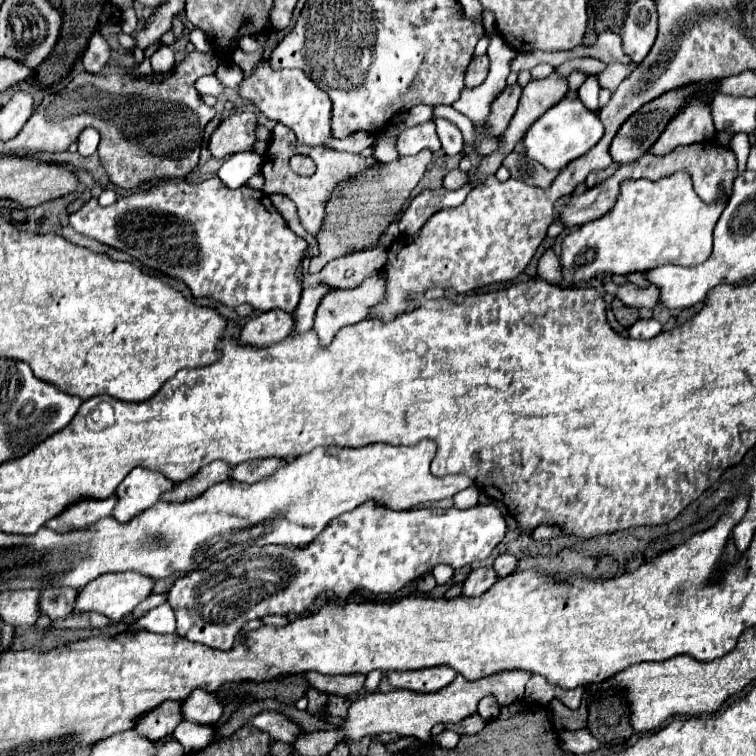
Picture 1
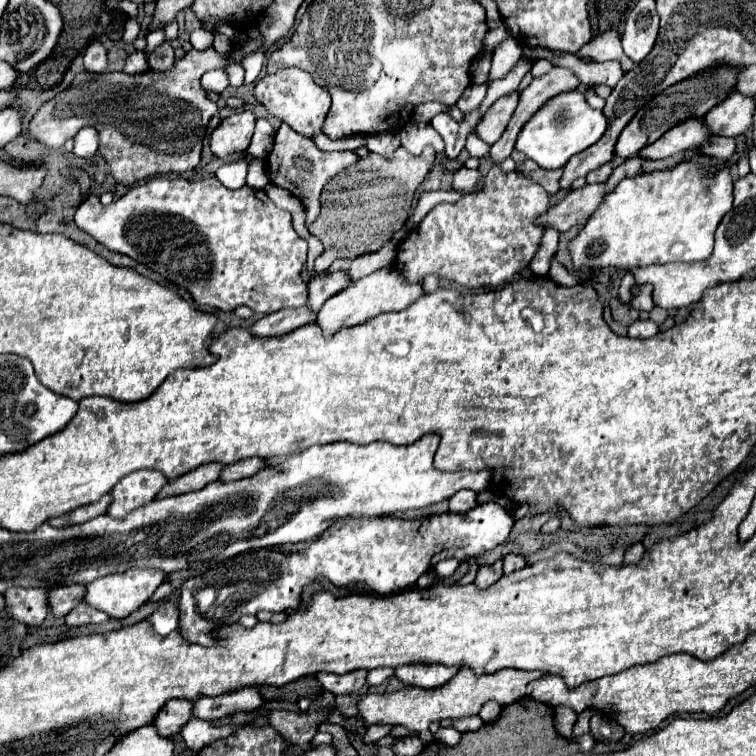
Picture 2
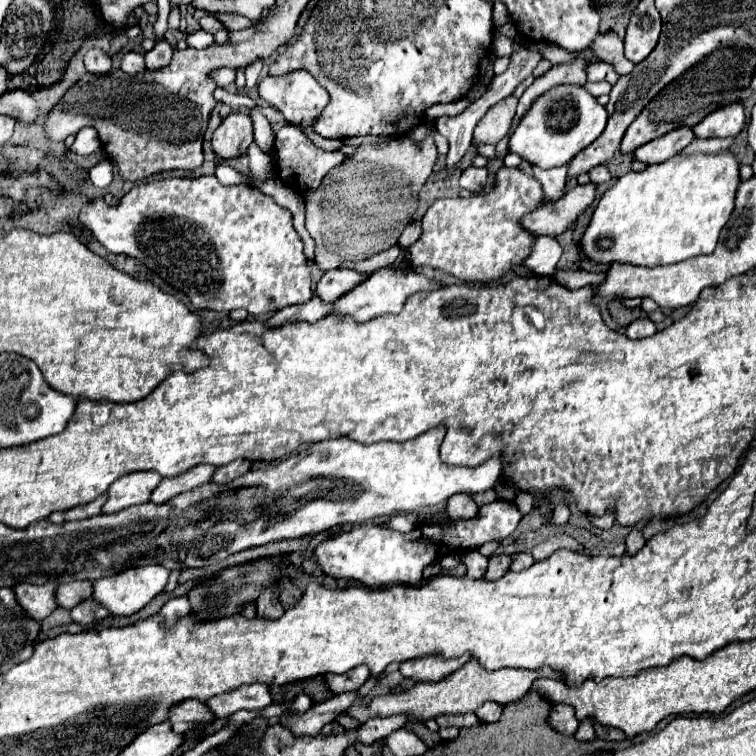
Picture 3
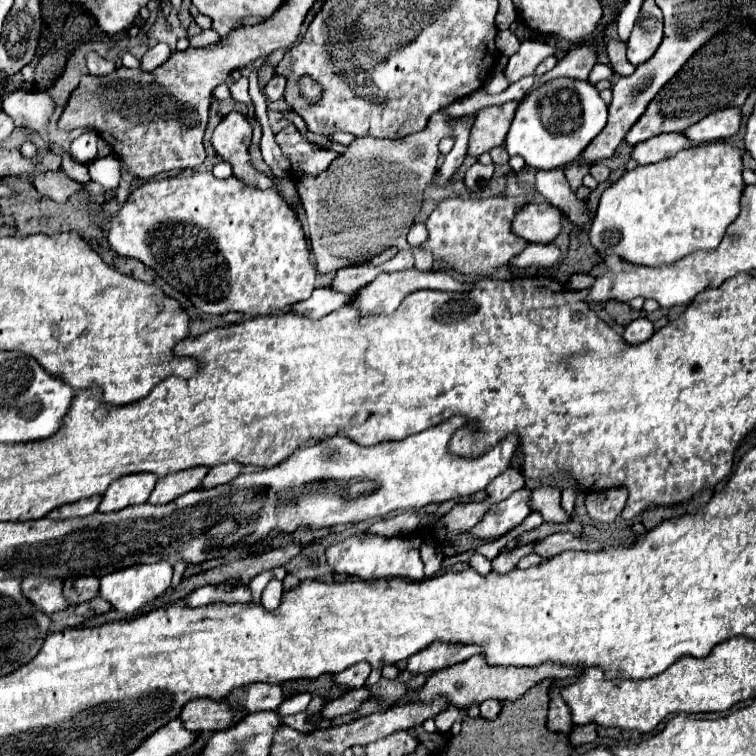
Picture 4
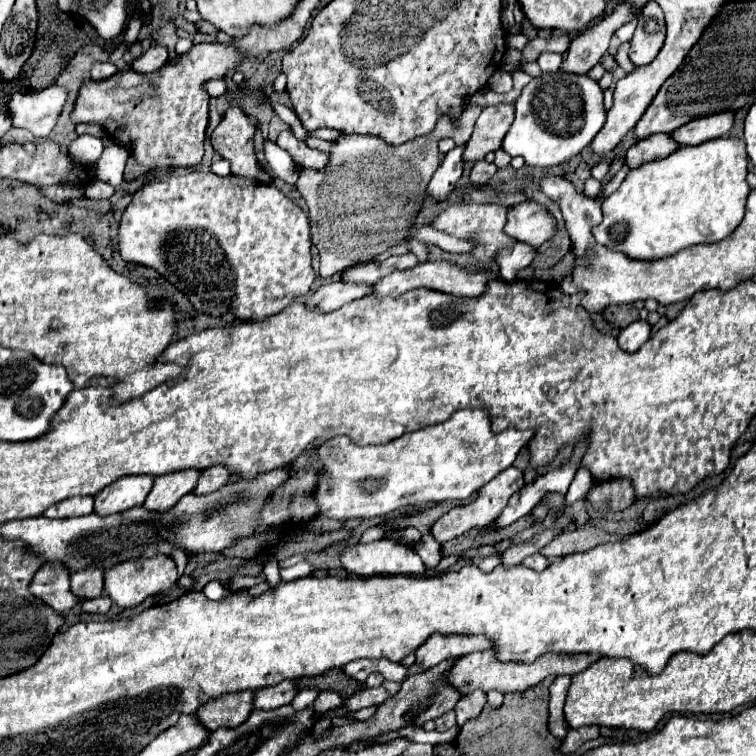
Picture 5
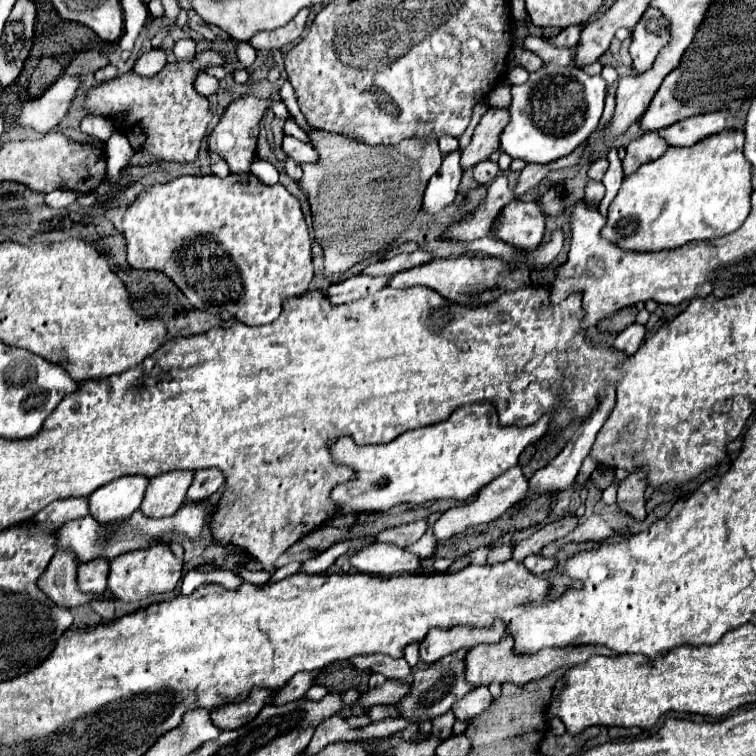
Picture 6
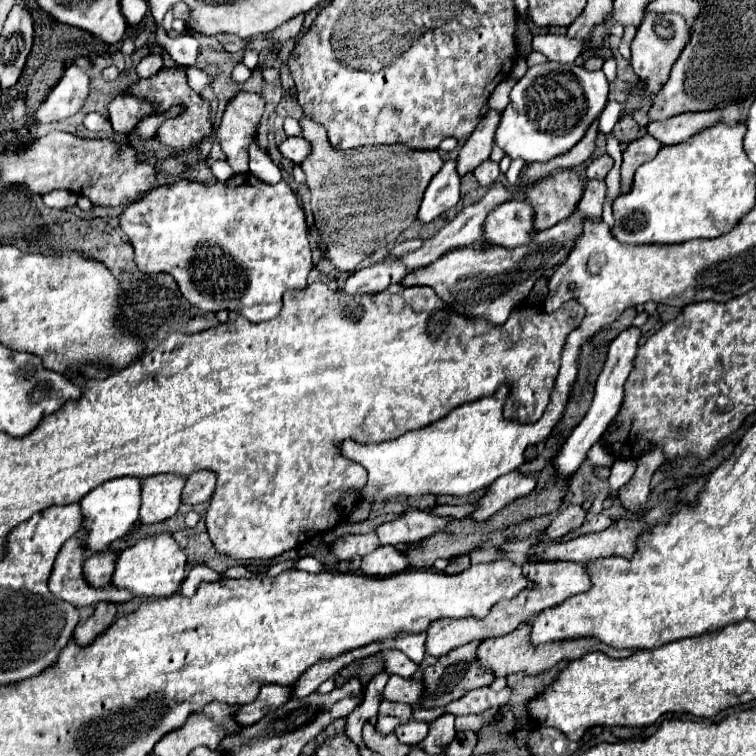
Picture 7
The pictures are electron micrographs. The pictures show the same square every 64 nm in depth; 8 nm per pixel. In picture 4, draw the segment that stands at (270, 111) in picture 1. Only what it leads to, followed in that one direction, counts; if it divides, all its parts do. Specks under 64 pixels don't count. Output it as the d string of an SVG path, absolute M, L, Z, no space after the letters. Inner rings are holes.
M304 76L304 80L300 80L300 88L302 88L304 98L310 98L310 100L318 100L322 94L320 86L314 80L310 80L308 76ZM272 78L266 88L264 88L264 94L266 98L270 100L278 100L284 96L284 90L286 90L286 78Z

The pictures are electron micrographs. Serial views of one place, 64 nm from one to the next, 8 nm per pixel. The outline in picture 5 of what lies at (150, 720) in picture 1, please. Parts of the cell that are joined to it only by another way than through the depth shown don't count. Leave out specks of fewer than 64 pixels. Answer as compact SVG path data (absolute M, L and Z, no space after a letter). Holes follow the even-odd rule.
M244 690L236 694L226 694L218 700L210 700L206 706L198 708L196 716L208 730L218 728L236 728L248 718L248 712L254 710L254 690Z

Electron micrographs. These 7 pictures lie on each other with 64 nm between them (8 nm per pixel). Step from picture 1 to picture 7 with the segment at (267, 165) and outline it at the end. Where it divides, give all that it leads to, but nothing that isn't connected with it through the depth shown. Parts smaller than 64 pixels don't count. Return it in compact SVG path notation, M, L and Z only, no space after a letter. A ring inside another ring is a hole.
M296 136L296 138L286 138L286 140L280 144L278 150L280 150L280 154L282 154L284 158L288 158L290 162L300 164L300 162L310 154L310 144L308 144L304 138Z

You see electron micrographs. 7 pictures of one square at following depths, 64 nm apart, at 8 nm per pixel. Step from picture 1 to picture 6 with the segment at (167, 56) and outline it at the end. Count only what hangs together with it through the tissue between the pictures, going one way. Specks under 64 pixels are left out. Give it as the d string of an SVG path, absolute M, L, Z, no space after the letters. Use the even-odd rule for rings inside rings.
M152 48L150 52L142 54L142 56L136 60L134 72L140 74L140 76L154 76L154 74L160 72L164 66L166 66L166 54L164 54L164 50Z

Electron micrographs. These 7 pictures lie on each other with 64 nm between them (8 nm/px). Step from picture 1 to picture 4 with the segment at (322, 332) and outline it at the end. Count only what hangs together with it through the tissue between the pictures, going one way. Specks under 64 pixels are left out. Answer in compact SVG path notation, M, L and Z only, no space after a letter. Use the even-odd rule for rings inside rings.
M410 268L410 270L402 270L402 272L390 272L390 274L380 274L374 282L370 282L368 286L364 286L360 292L358 292L358 298L350 304L354 306L356 310L360 310L362 314L368 314L368 312L394 312L398 308L398 304L402 302L402 298L408 294L408 292L414 292L414 290L452 290L452 292L468 292L468 288L474 288L474 280L458 280L454 278L452 274L448 274L446 270L416 270L416 268Z

